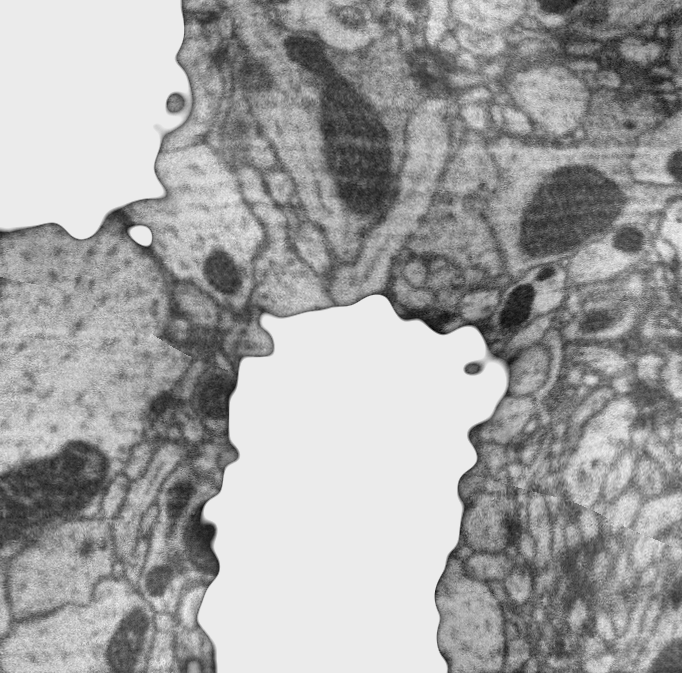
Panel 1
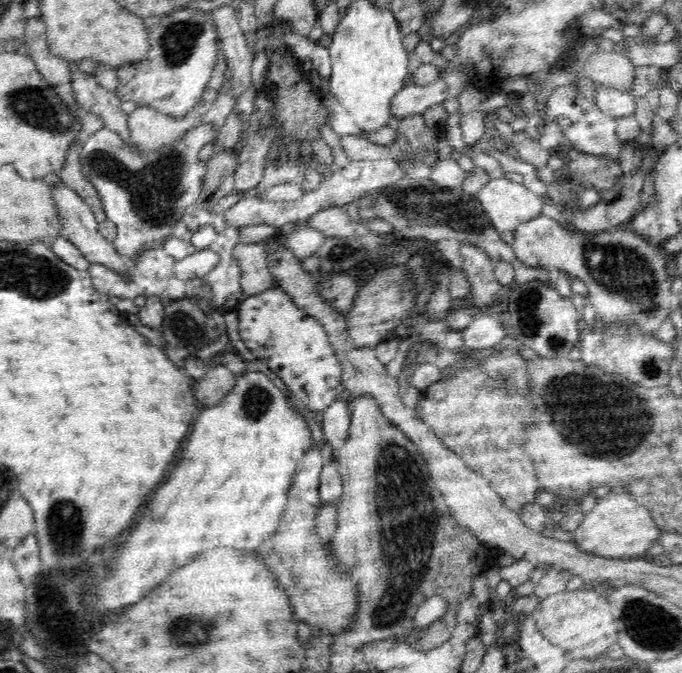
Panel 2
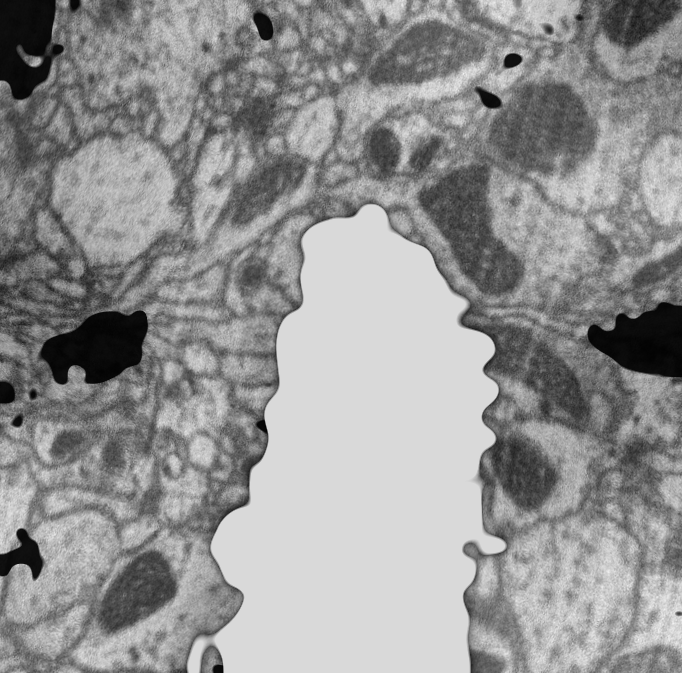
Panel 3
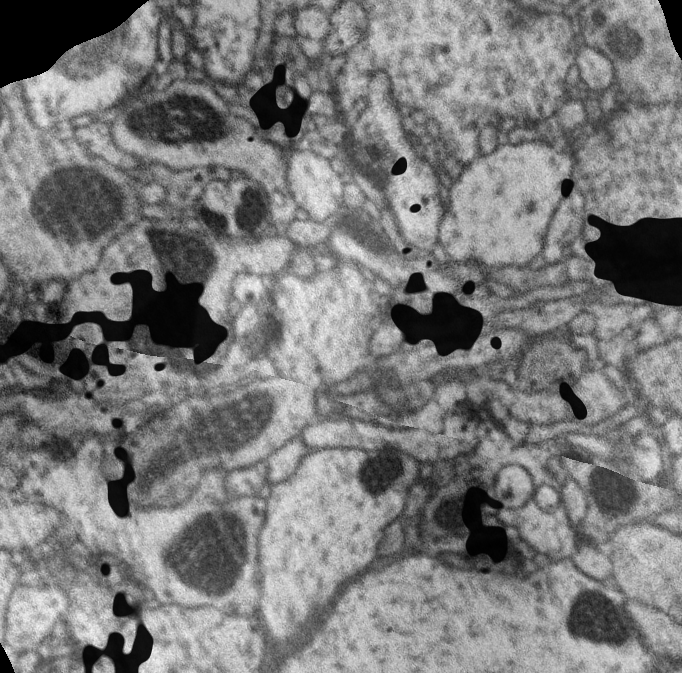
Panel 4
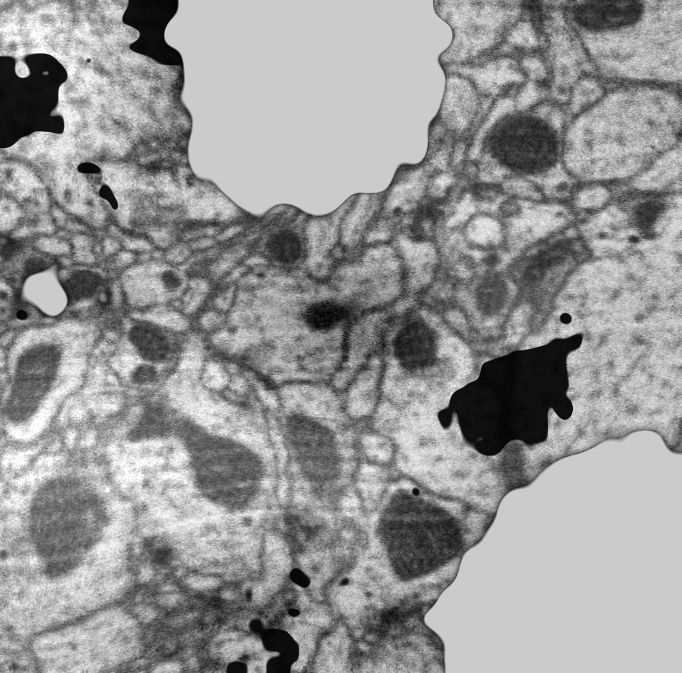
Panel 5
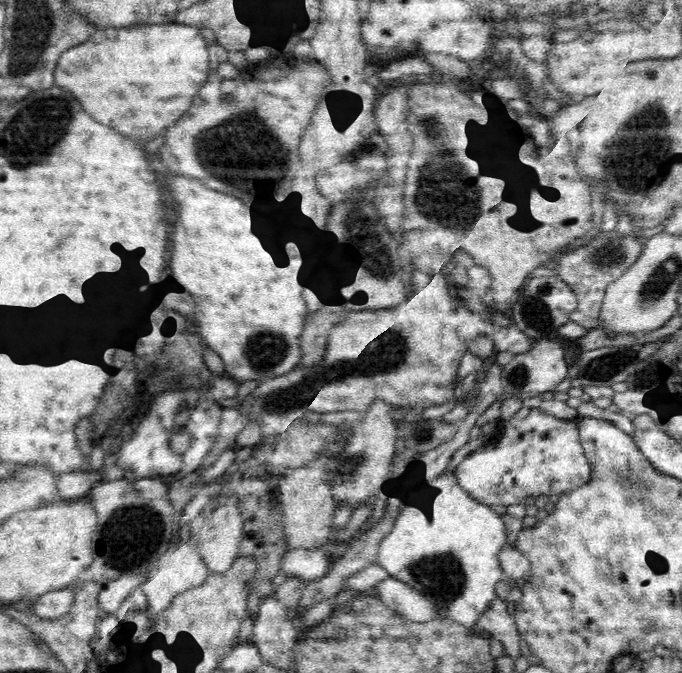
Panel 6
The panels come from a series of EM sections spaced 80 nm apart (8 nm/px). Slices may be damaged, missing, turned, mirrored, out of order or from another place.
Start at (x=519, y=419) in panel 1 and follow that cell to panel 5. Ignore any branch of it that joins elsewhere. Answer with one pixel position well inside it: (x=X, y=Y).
(x=146, y=282)

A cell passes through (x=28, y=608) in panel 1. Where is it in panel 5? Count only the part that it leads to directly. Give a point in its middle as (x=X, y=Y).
(x=611, y=141)

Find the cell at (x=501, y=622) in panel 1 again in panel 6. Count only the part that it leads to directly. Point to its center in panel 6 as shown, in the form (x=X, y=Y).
(x=448, y=545)

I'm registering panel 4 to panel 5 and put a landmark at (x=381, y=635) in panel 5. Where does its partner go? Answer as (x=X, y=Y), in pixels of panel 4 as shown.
(x=93, y=560)

